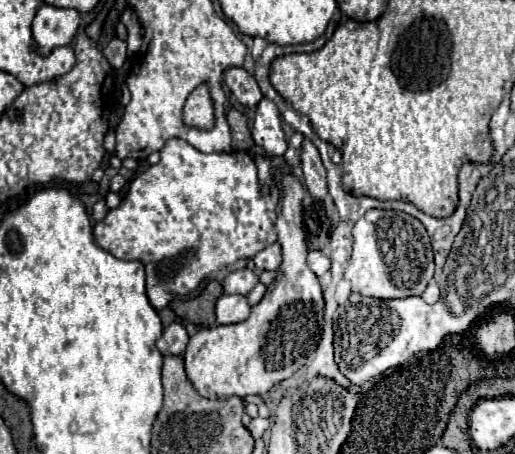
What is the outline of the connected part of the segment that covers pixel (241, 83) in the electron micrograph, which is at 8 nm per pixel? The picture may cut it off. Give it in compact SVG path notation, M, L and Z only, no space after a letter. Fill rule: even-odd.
M244 68L228 70L228 74L224 74L224 82L230 86L230 90L238 98L238 102L244 106L256 106L264 98L256 78L250 76Z

